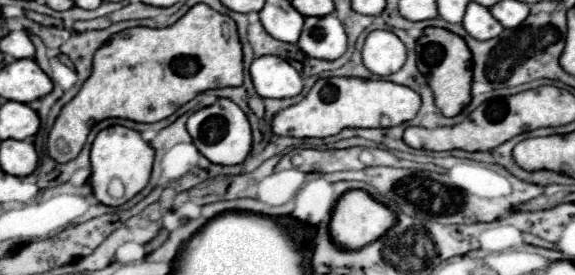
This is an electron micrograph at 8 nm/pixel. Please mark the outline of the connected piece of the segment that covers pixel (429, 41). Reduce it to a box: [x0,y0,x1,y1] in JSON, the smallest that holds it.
[417,28,471,116]

